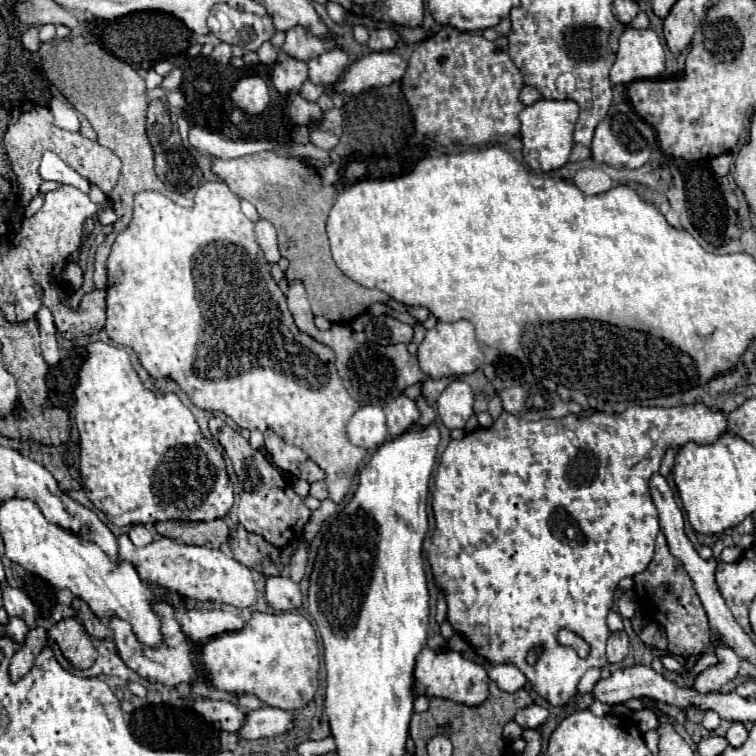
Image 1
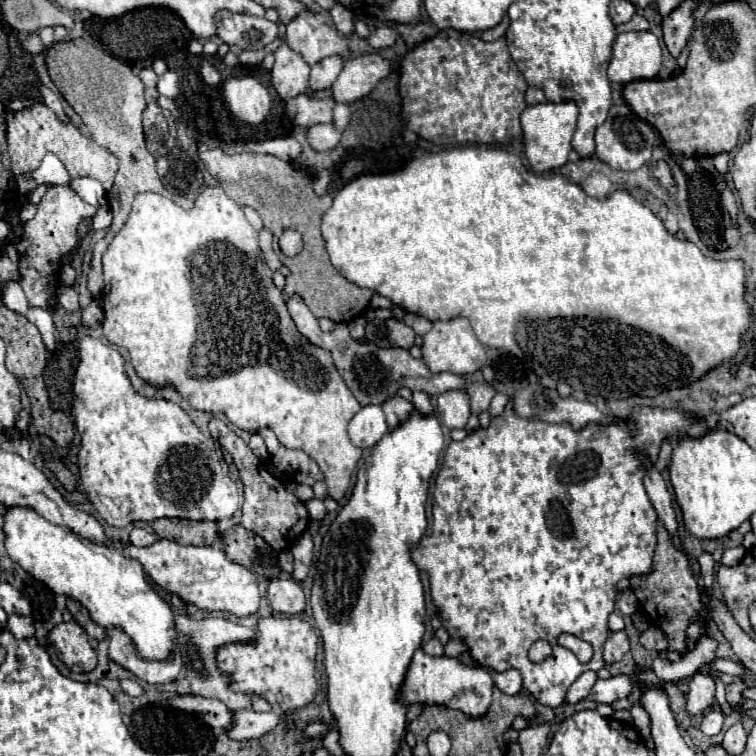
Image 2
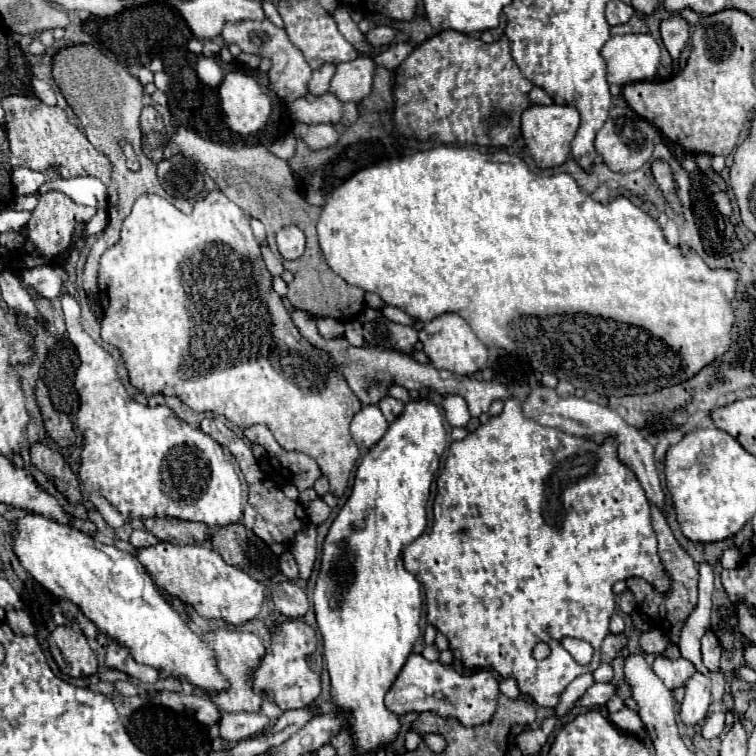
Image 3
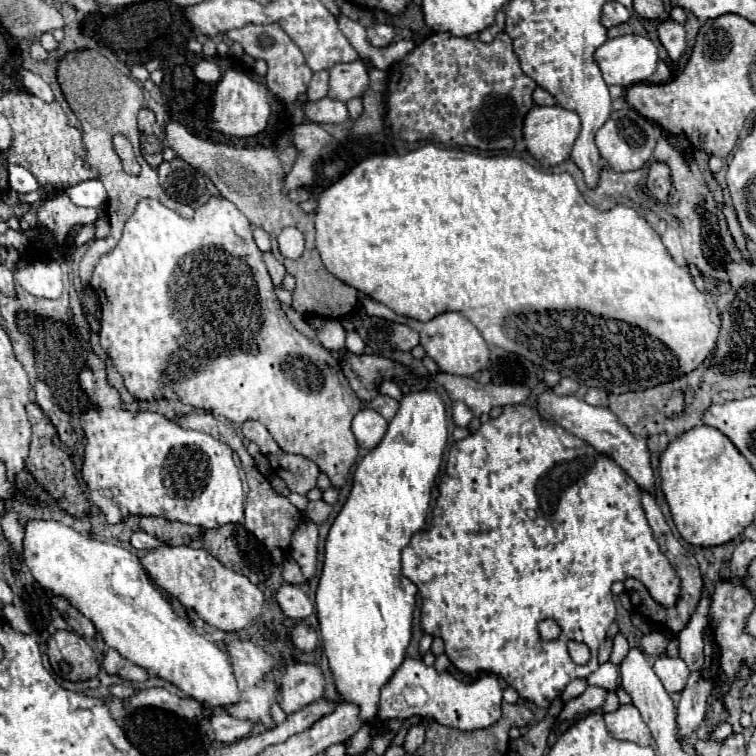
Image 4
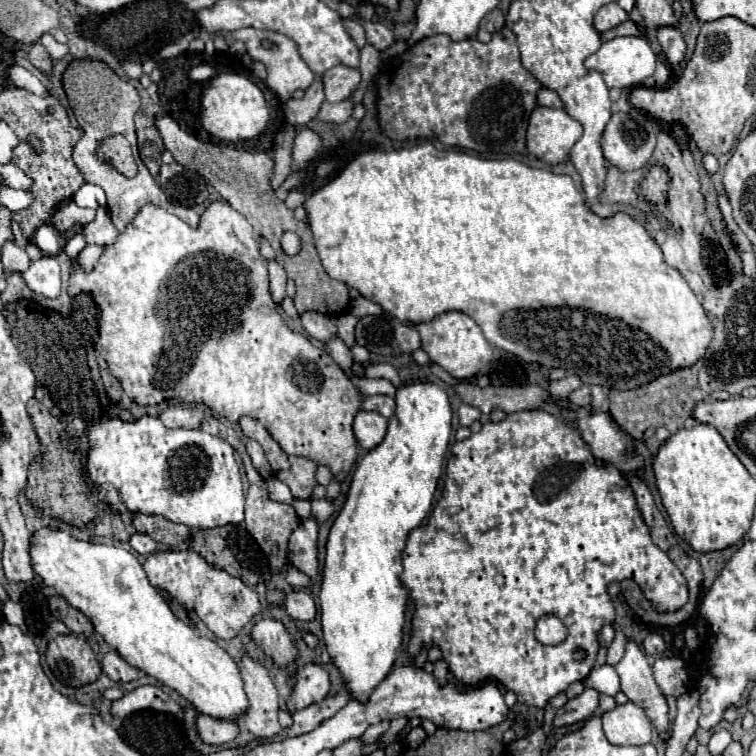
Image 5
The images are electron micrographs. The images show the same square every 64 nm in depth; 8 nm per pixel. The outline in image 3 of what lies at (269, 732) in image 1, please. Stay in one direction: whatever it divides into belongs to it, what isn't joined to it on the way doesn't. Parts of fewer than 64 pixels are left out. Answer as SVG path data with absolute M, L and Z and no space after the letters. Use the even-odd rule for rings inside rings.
M260 712L224 714L220 720L220 736L228 742L240 742L262 734L272 720Z

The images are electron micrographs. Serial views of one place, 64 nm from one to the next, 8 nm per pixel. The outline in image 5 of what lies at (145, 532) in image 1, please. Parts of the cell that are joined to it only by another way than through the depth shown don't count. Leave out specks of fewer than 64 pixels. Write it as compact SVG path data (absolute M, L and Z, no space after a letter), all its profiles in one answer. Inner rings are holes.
M136 532L136 534L130 538L130 546L132 546L136 552L144 554L144 556L148 556L148 554L152 554L152 552L156 552L156 550L160 548L160 544L158 544L156 540L152 540L148 534L140 534L140 532Z

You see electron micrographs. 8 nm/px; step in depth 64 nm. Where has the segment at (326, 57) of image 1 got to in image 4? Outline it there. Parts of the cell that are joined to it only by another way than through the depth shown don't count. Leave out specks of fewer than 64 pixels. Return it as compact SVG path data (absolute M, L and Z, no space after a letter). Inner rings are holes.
M320 70L320 72L316 72L316 74L312 76L312 80L310 80L310 84L308 84L306 98L308 98L310 102L314 102L314 100L324 98L326 92L328 92L328 70Z

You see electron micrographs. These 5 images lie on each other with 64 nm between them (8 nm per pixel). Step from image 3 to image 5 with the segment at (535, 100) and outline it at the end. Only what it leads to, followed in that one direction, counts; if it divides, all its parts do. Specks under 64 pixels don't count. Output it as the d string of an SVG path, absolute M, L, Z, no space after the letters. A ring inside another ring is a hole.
M540 88L540 92L536 94L536 100L540 106L550 106L550 108L562 108L562 100L558 98L556 92L548 90L548 88Z

